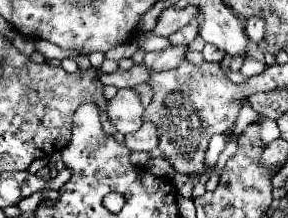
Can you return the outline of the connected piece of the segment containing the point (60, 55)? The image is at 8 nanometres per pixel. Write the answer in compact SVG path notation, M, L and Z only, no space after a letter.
M40 39L36 40L35 47L36 50L41 52L47 60L51 59L62 60L66 57L71 57L79 64L79 68L81 70L85 70L90 66L90 61L88 64L86 62L86 58L84 59L84 57L81 57L82 54L77 52L76 50L64 50L58 48L58 46L49 41Z

